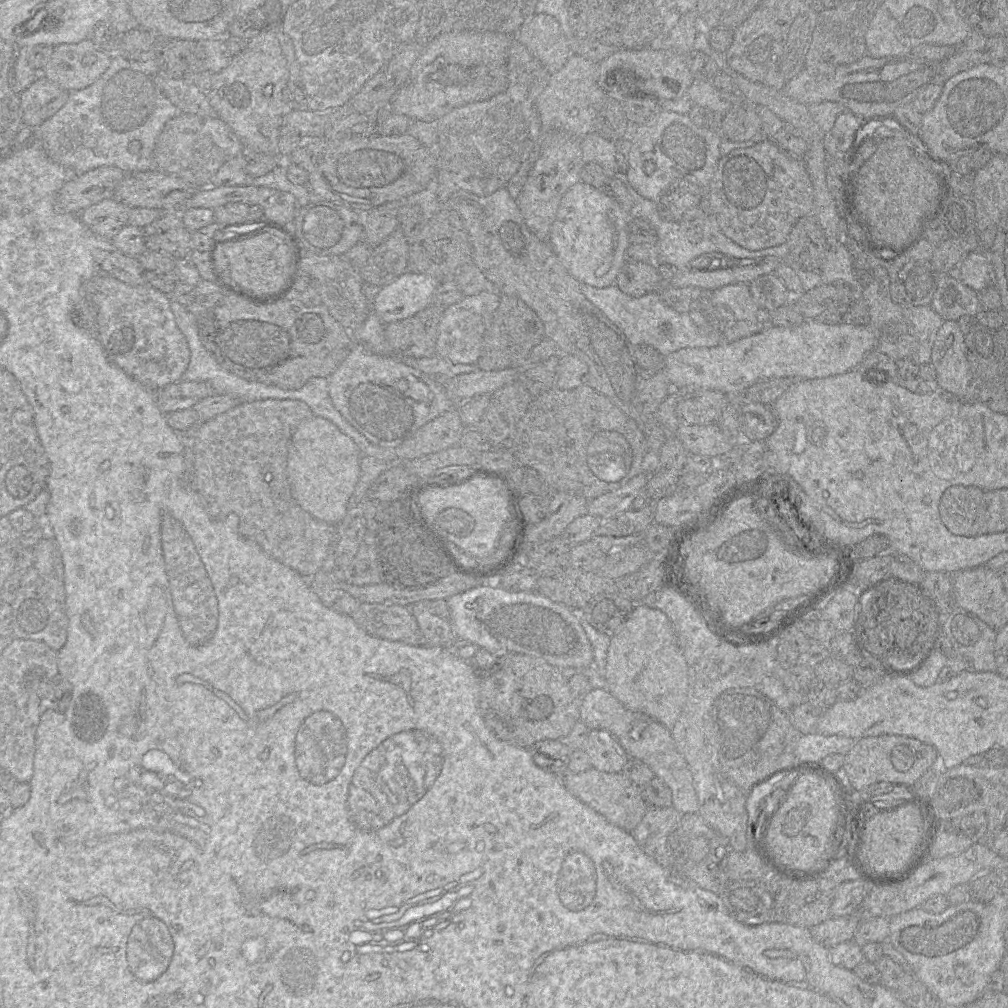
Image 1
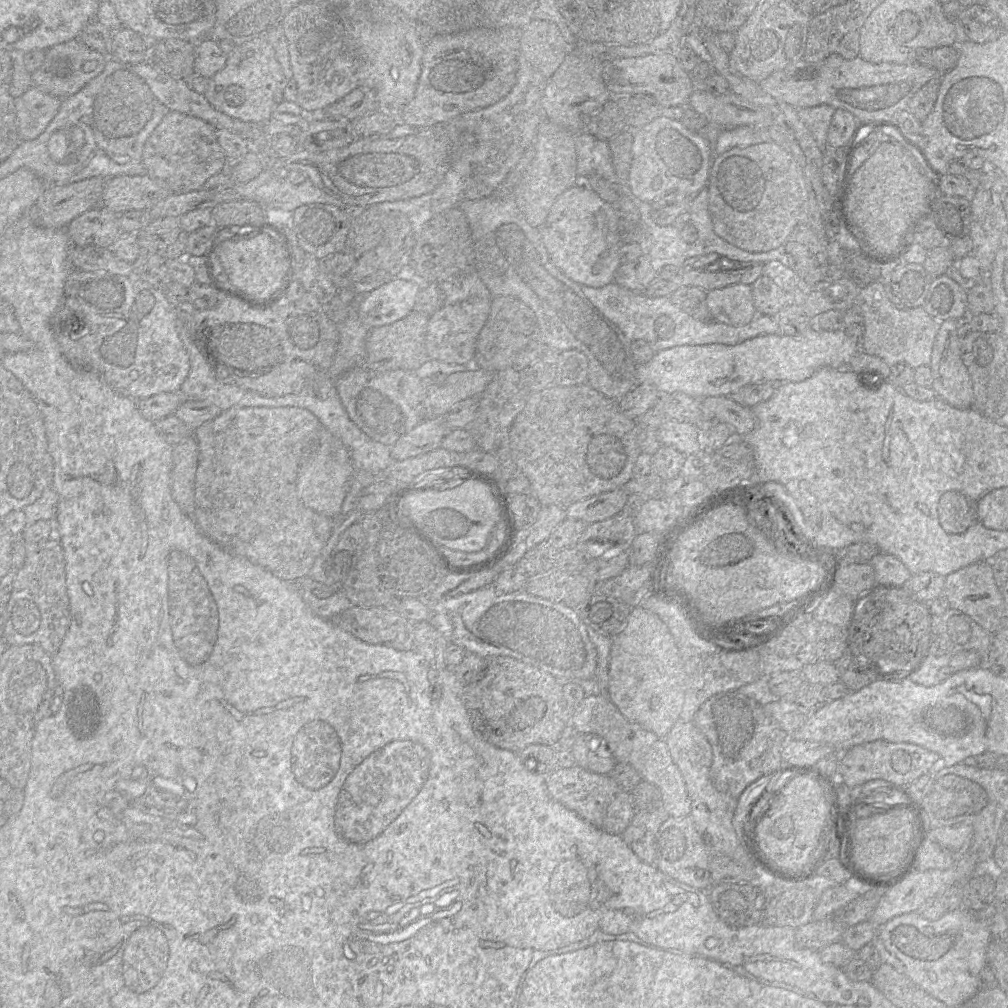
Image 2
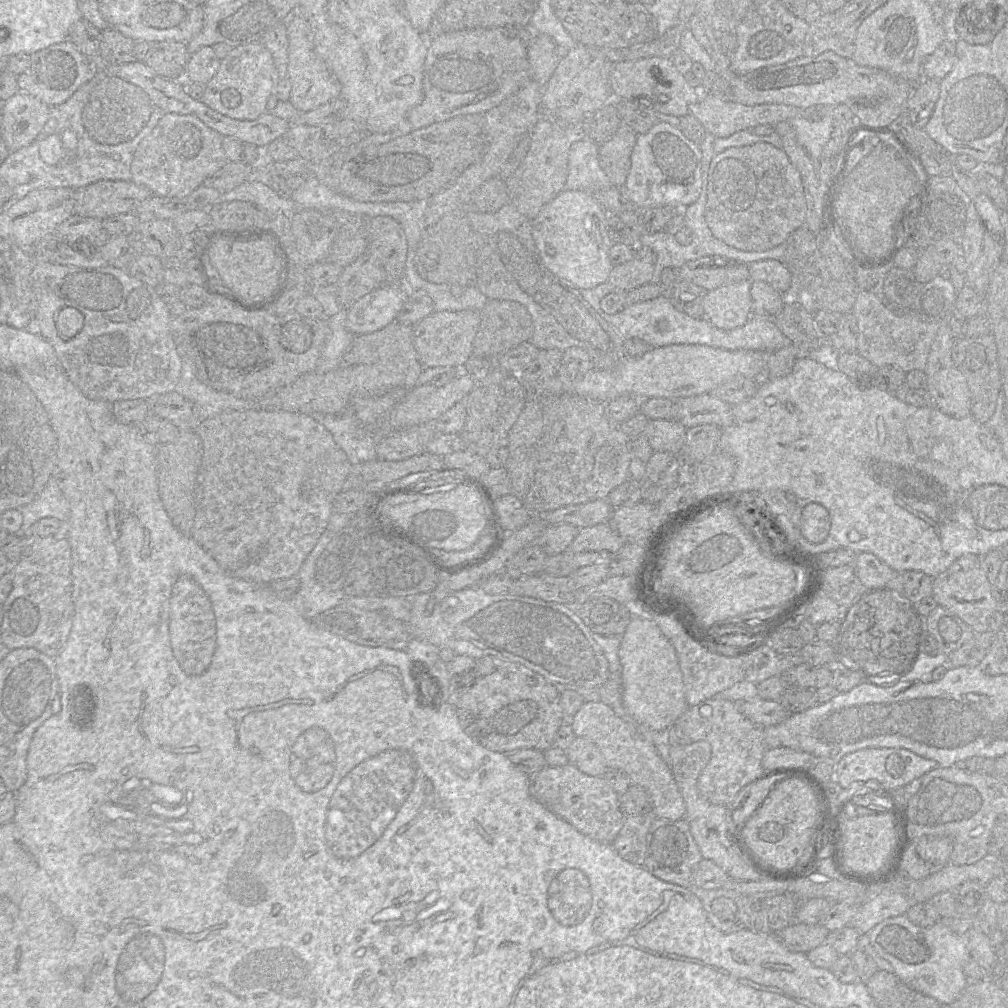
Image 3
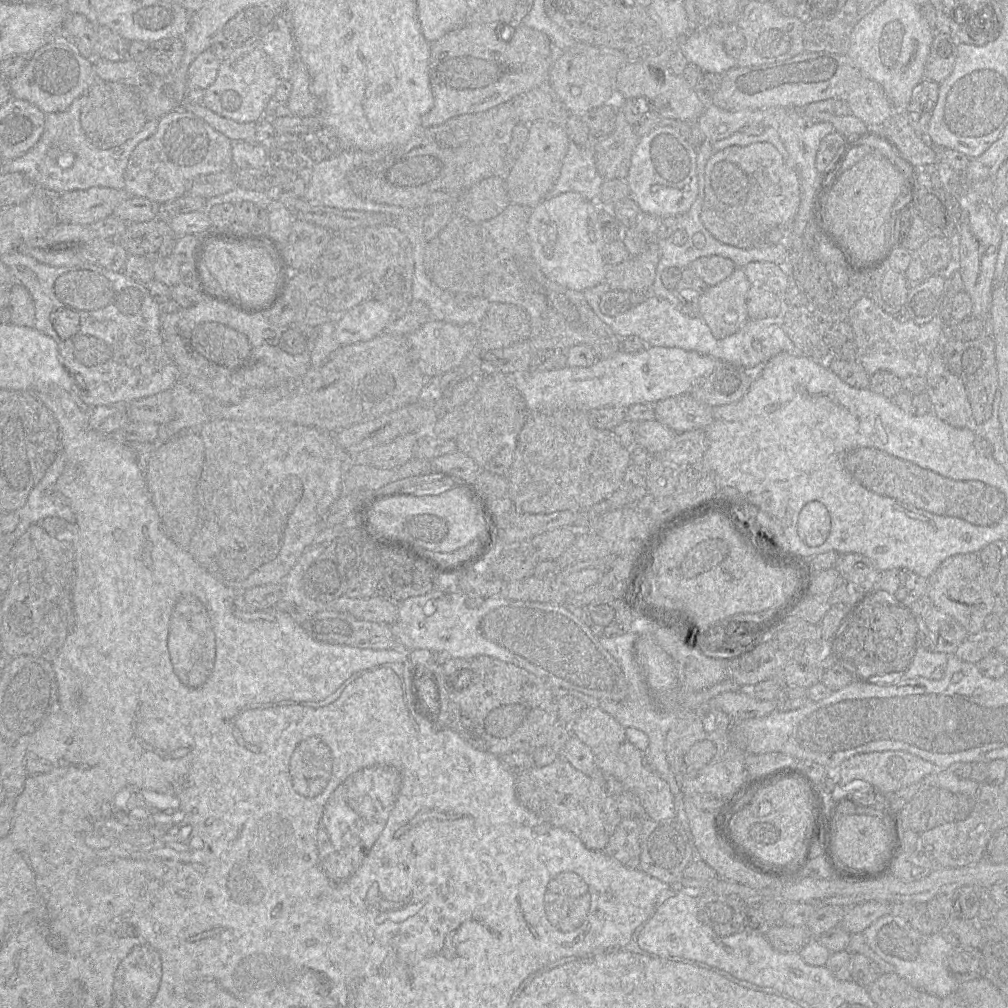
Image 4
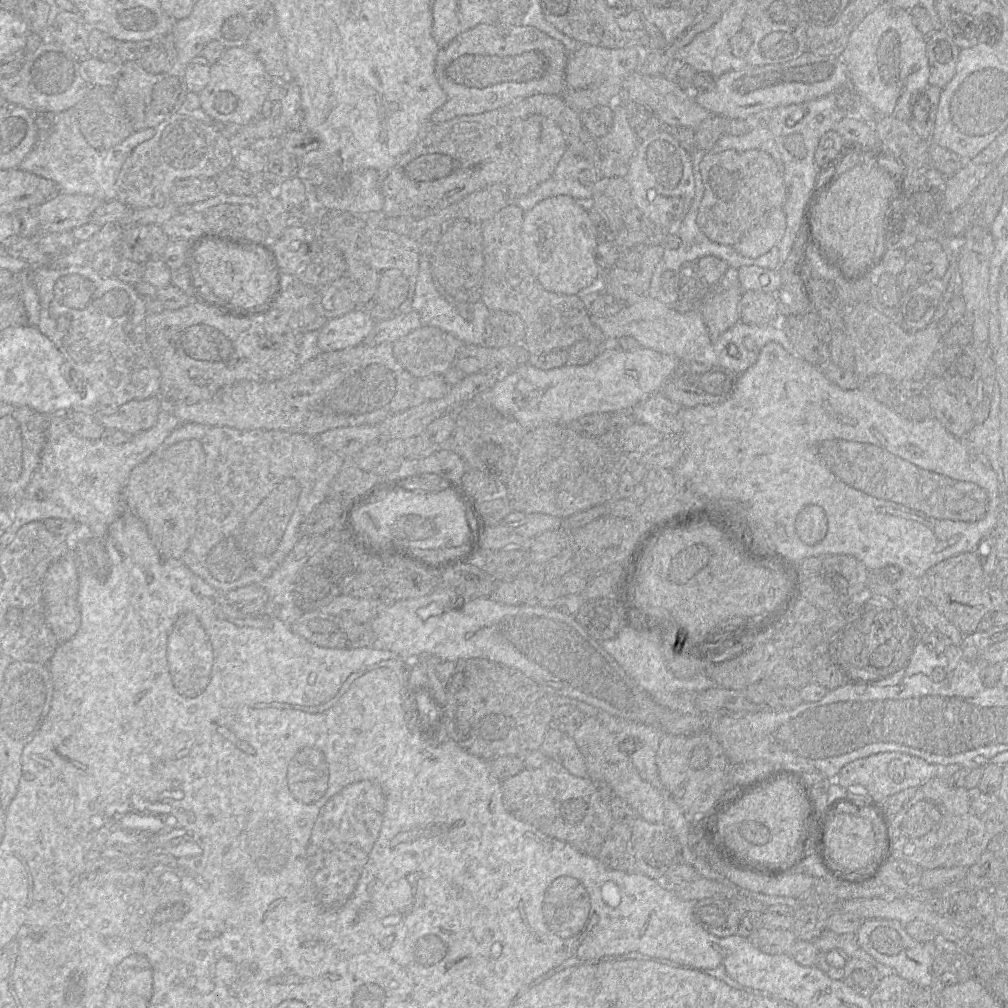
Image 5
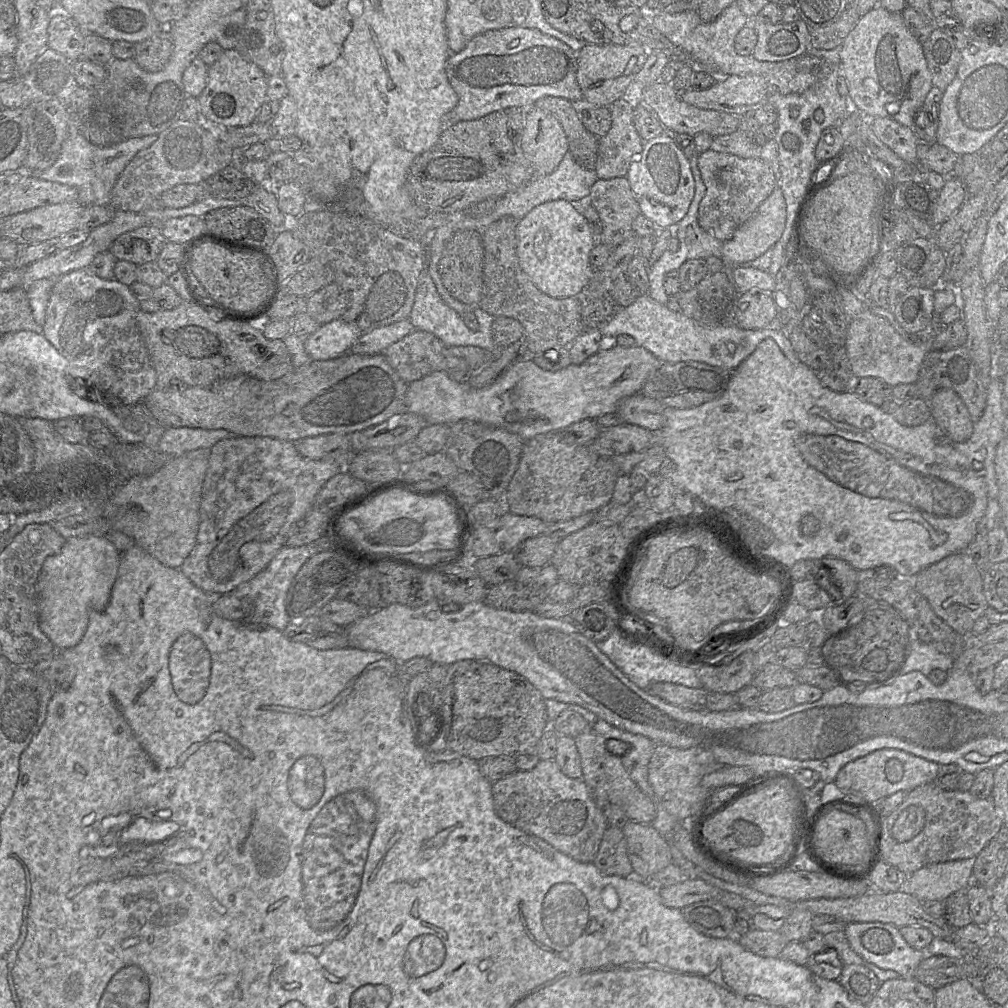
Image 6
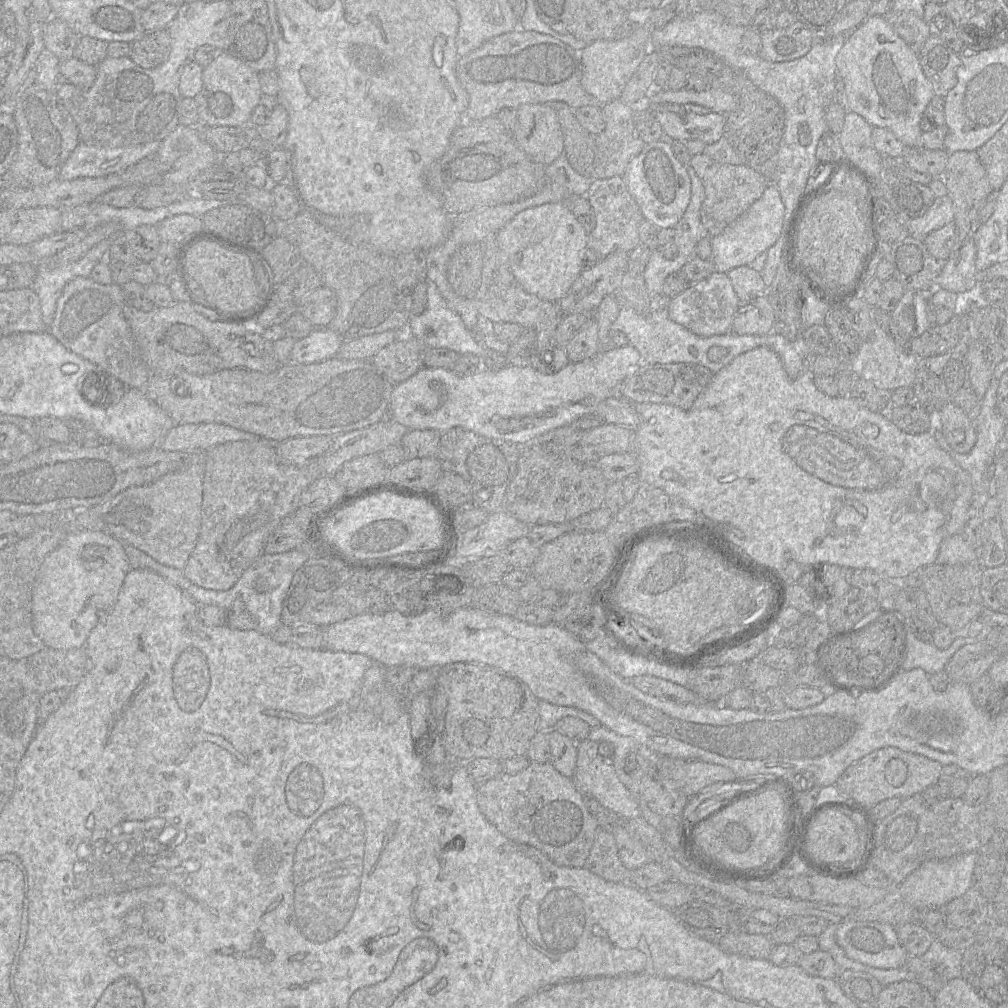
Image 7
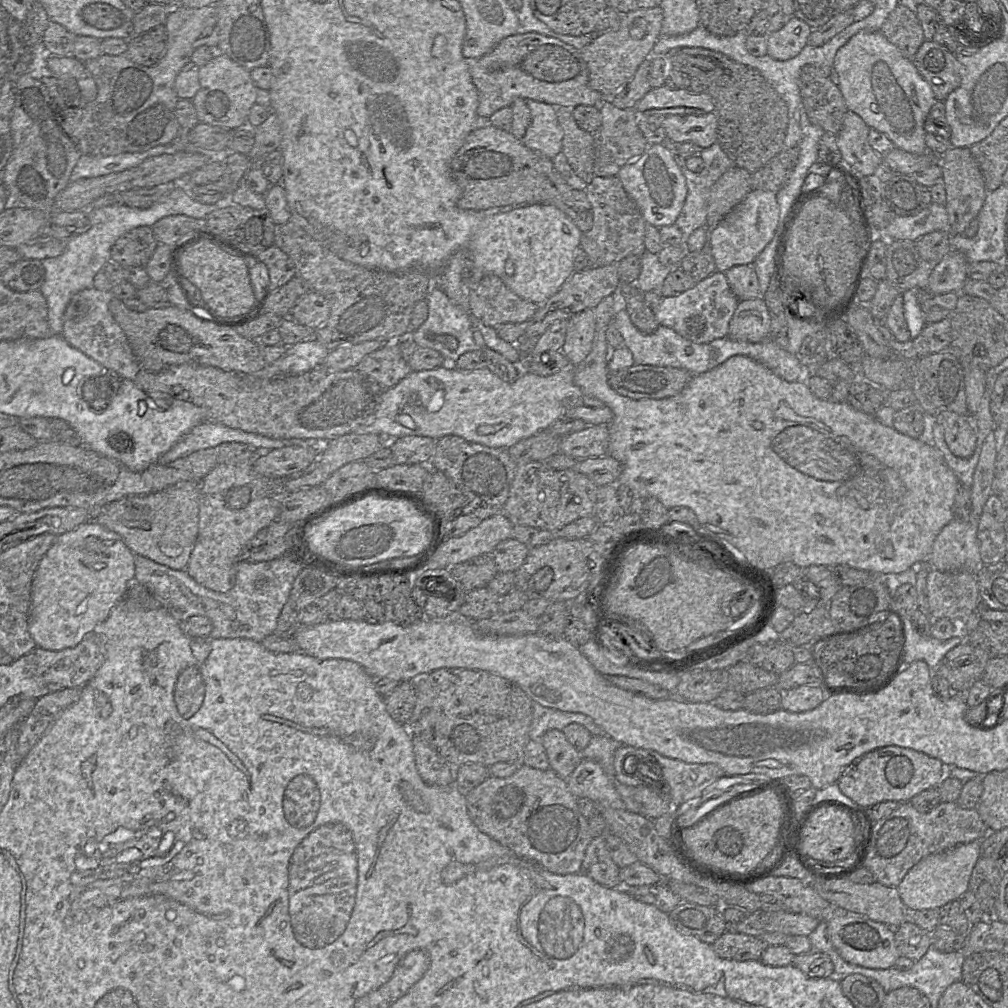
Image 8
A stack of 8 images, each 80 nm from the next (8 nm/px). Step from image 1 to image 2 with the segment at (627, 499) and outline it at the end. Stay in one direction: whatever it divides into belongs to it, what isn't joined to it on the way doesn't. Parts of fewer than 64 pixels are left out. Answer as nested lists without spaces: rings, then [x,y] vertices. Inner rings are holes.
[[[622,488],[605,492],[565,507],[567,518],[588,524],[609,519],[621,512],[629,495]]]

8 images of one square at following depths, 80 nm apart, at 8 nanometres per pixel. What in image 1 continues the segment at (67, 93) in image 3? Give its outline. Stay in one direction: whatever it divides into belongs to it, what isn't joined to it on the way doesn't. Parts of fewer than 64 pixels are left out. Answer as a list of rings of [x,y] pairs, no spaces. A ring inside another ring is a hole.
[[[90,38],[54,47],[49,62],[39,73],[66,91],[94,83],[109,67],[112,55],[98,48]]]

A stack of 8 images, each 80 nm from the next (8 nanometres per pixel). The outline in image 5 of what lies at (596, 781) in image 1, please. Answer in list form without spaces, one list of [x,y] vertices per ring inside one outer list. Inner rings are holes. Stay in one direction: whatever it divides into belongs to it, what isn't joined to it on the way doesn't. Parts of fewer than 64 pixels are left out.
[[[548,759],[540,768],[524,768],[517,775],[503,780],[501,788],[504,807],[511,815],[550,837],[569,843],[588,856],[598,856],[608,832],[614,824],[609,805],[601,798],[597,784],[590,778],[572,775],[559,759]]]

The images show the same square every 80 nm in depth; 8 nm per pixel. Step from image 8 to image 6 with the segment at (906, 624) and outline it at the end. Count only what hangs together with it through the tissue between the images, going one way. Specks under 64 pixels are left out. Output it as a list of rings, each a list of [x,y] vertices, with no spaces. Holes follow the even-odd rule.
[[[916,628],[909,629],[909,652],[905,665],[902,666],[901,673],[906,674],[911,671],[919,671],[928,676],[932,670],[941,669],[949,671],[953,666],[956,655],[948,655],[939,652],[934,643],[922,642],[916,632]]]

